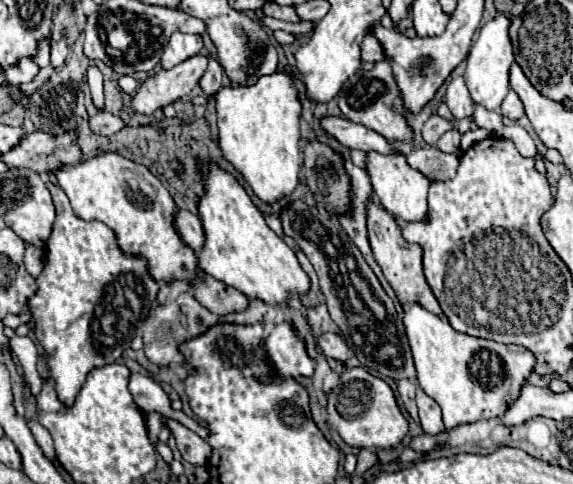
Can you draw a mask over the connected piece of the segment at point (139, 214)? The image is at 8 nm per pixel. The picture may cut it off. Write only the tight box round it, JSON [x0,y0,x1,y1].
[55,153,199,285]

